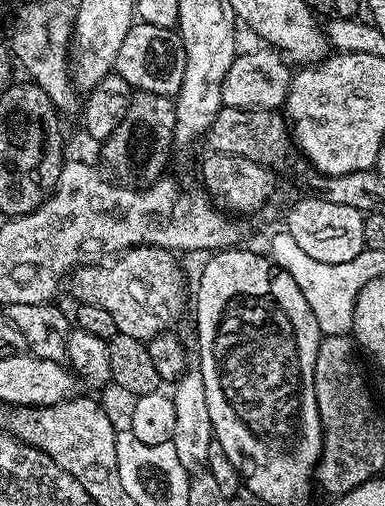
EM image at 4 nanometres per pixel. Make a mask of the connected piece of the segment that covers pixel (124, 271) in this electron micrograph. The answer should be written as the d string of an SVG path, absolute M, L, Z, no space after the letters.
M130 247L128 251L120 252L110 262L114 262L110 267L86 265L76 268L68 276L67 291L69 287L77 303L99 305L99 309L107 309L120 334L148 341L171 327L169 322L173 319L173 302L177 299L177 263L173 259L176 259L174 252L162 247Z

